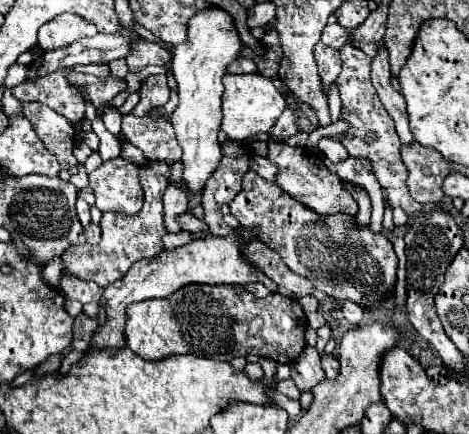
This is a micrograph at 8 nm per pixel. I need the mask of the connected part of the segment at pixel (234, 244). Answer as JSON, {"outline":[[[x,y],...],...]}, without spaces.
{"outline":[[[240,227],[230,237],[210,237],[208,235],[204,239],[192,241],[190,245],[176,247],[172,251],[164,251],[164,253],[150,257],[150,259],[144,259],[144,261],[136,261],[136,265],[132,265],[132,269],[120,281],[114,281],[112,285],[104,287],[104,293],[102,293],[102,299],[98,301],[98,305],[106,311],[106,323],[98,325],[96,331],[92,333],[88,351],[104,349],[104,347],[114,347],[114,349],[126,347],[124,309],[136,301],[170,297],[172,293],[178,293],[184,285],[190,285],[190,283],[208,283],[208,285],[216,285],[216,283],[232,283],[232,285],[236,285],[236,283],[240,283],[240,285],[262,283],[272,293],[276,293],[278,285],[274,281],[270,281],[262,271],[252,267],[240,255],[240,243],[250,241],[254,237],[256,237],[254,231]]]}

